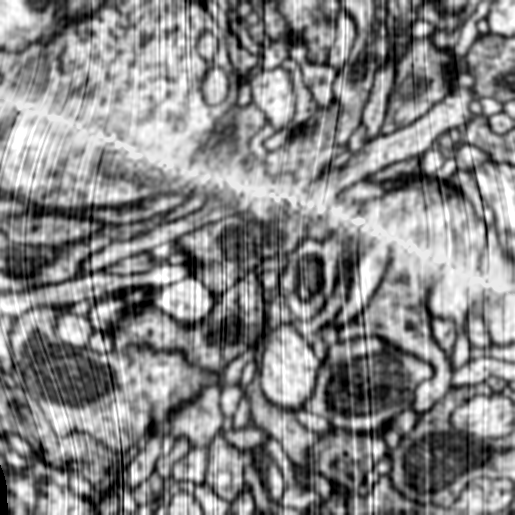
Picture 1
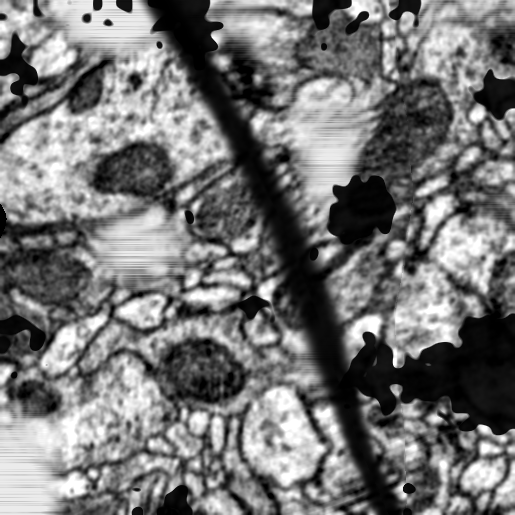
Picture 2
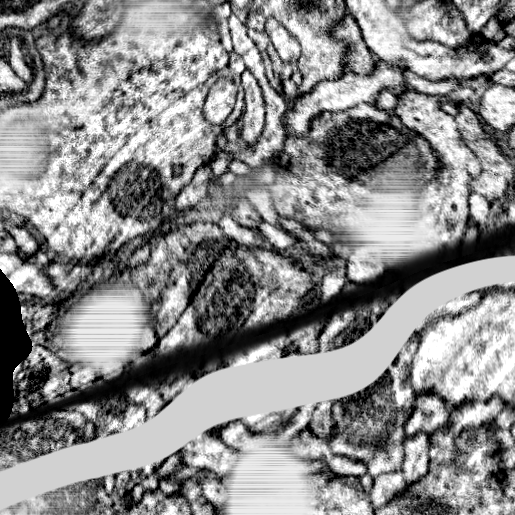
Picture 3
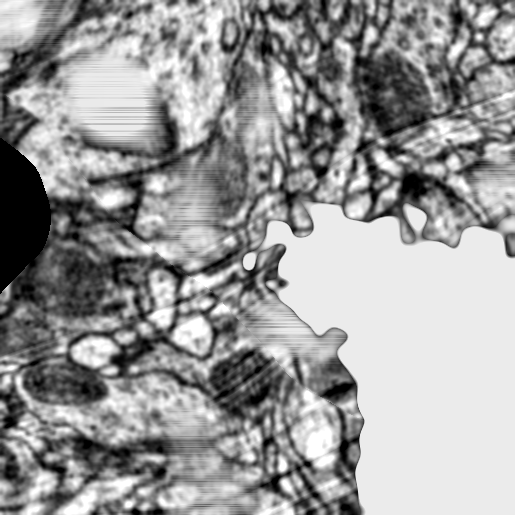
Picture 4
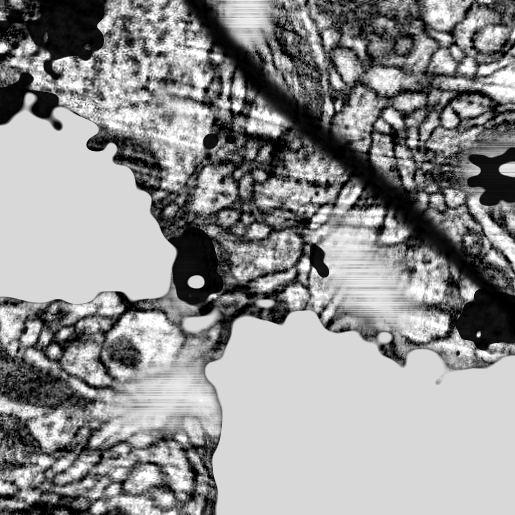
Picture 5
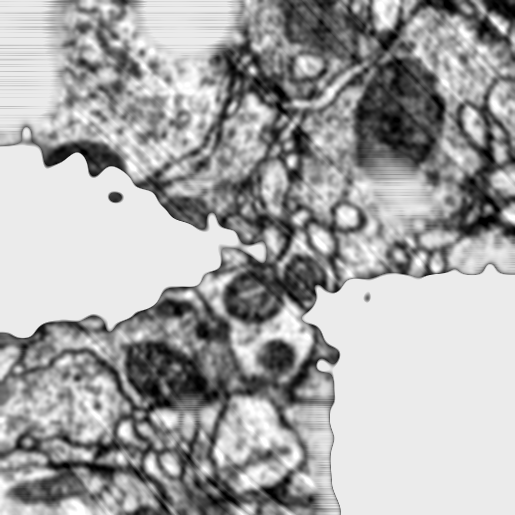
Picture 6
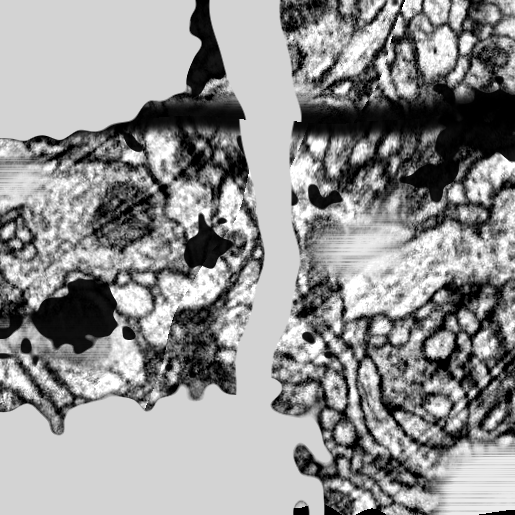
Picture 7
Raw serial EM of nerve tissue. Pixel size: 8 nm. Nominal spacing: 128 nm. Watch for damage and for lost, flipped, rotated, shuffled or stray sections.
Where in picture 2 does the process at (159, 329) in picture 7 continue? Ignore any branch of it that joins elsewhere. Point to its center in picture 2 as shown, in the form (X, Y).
(278, 445)

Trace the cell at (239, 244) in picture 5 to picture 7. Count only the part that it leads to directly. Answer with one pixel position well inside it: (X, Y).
(100, 218)

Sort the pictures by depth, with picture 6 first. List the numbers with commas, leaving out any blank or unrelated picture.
6, 2, 4, 1, 5, 3, 7

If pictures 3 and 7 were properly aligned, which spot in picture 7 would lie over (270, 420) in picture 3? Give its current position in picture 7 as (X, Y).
(200, 317)

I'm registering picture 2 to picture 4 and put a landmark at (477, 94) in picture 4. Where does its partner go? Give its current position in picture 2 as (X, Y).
(496, 129)

